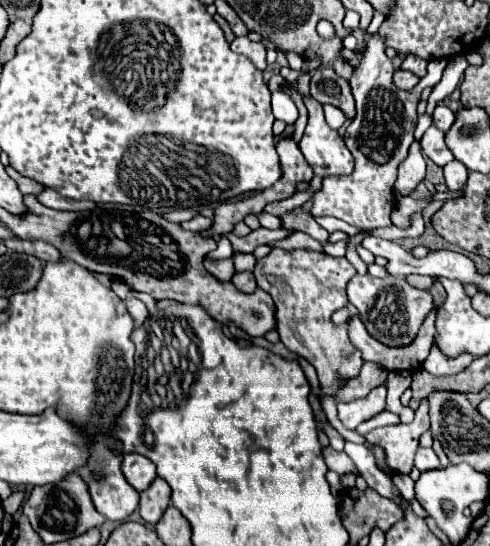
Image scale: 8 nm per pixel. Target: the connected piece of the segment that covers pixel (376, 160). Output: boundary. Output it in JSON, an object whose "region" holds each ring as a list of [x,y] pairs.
{"region":[[[371,36],[365,46],[361,64],[355,68],[351,90],[357,104],[357,116],[351,120],[345,132],[345,144],[355,158],[355,172],[349,176],[323,178],[321,190],[313,194],[311,214],[341,218],[357,228],[391,226],[391,210],[395,206],[393,184],[397,180],[397,166],[407,158],[417,124],[417,104],[421,88],[409,92],[399,90],[393,84],[393,62],[385,54],[385,44]]]}

